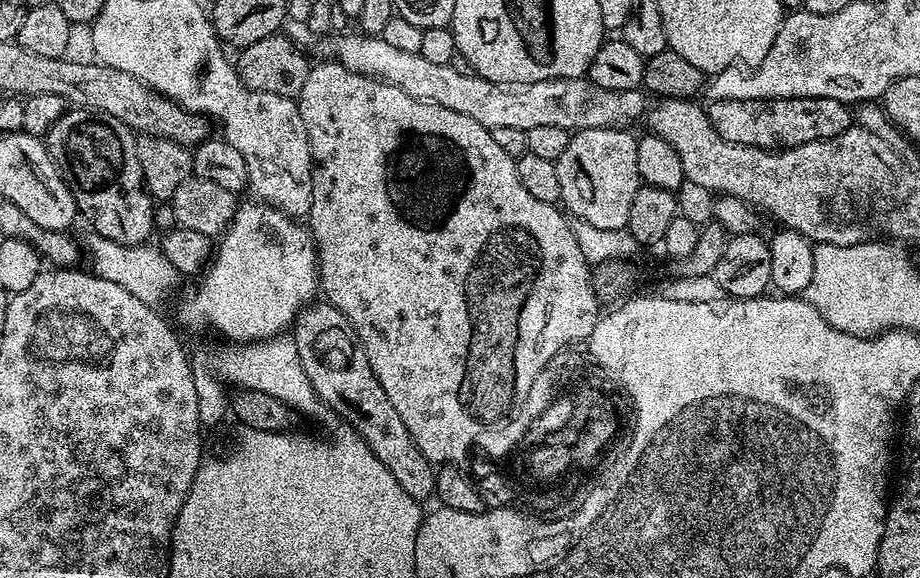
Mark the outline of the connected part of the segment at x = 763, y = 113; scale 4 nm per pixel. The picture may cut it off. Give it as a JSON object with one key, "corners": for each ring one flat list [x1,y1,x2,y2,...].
{"corners":[[782,98,781,100,714,100,706,108,710,122,722,138,735,144,779,150,806,142,834,138,853,127,854,112,834,98]]}

